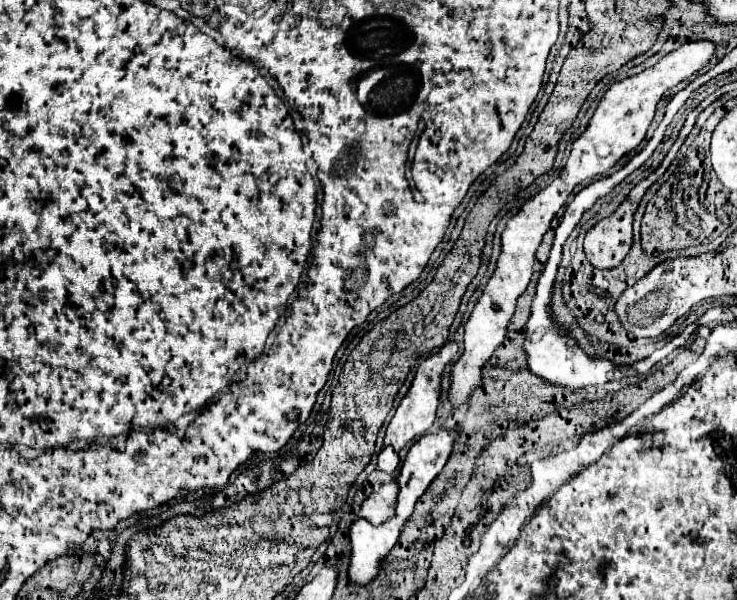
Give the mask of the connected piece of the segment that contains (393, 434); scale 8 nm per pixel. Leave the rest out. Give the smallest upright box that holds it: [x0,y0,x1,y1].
[384,343,458,453]

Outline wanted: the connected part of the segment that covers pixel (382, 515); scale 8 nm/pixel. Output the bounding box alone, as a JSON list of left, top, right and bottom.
[356,479,398,525]

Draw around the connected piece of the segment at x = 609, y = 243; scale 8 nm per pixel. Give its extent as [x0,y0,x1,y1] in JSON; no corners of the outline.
[584,95,718,269]

